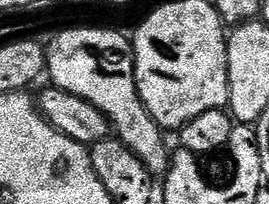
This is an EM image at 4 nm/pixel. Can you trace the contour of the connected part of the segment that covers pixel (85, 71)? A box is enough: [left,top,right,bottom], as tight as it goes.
[46,28,170,175]

